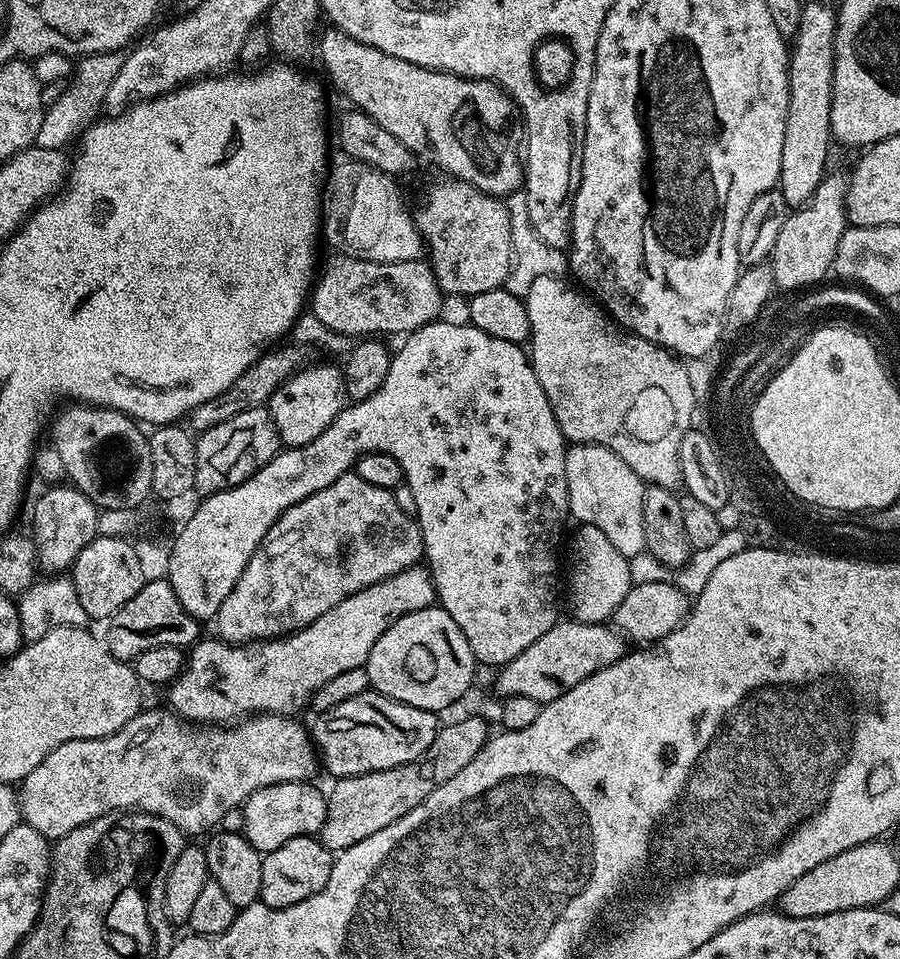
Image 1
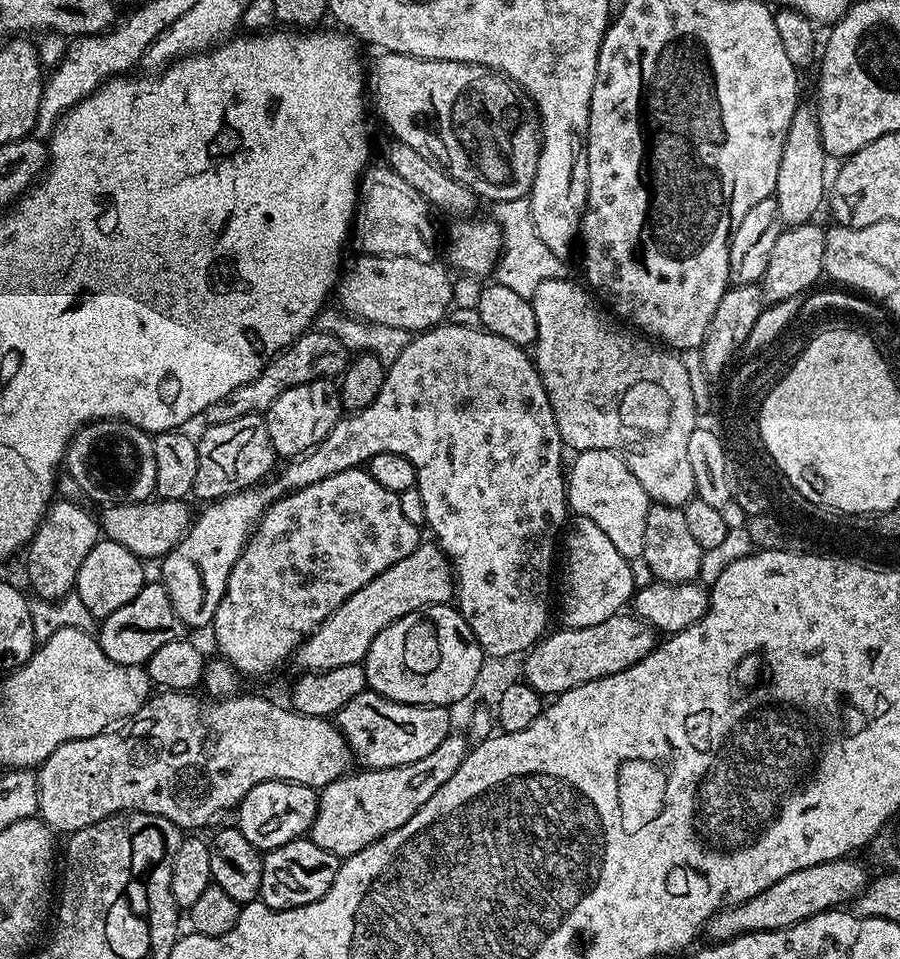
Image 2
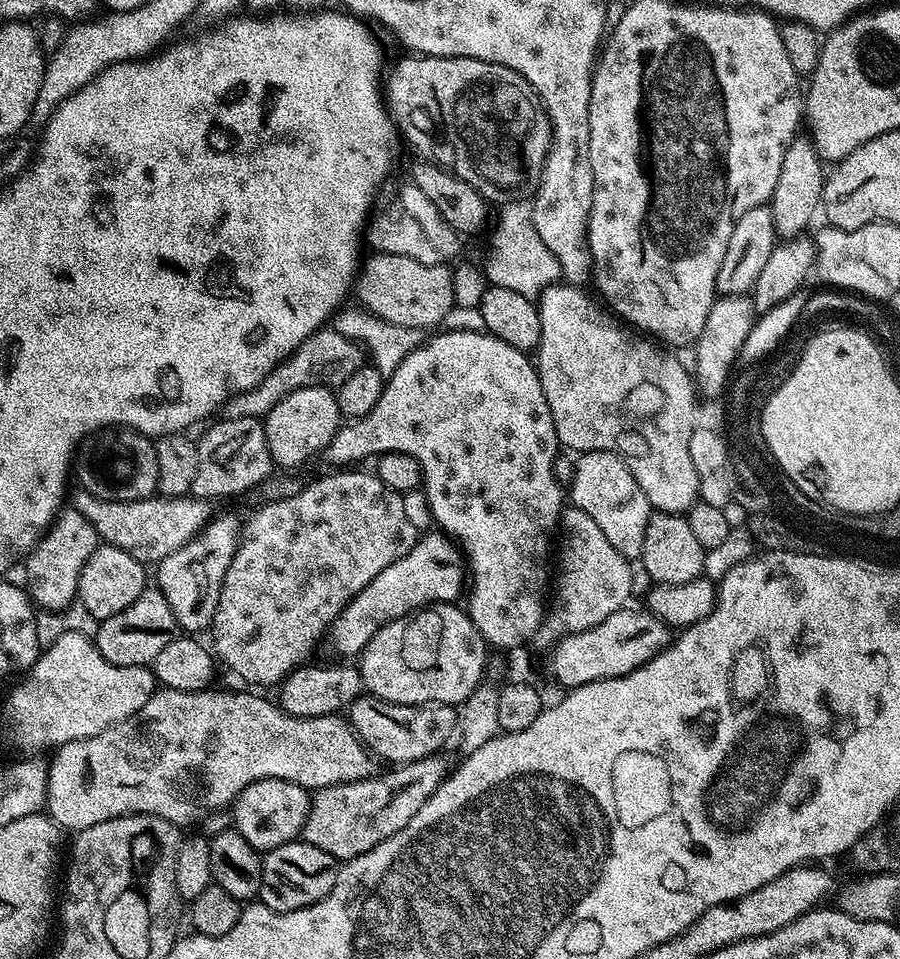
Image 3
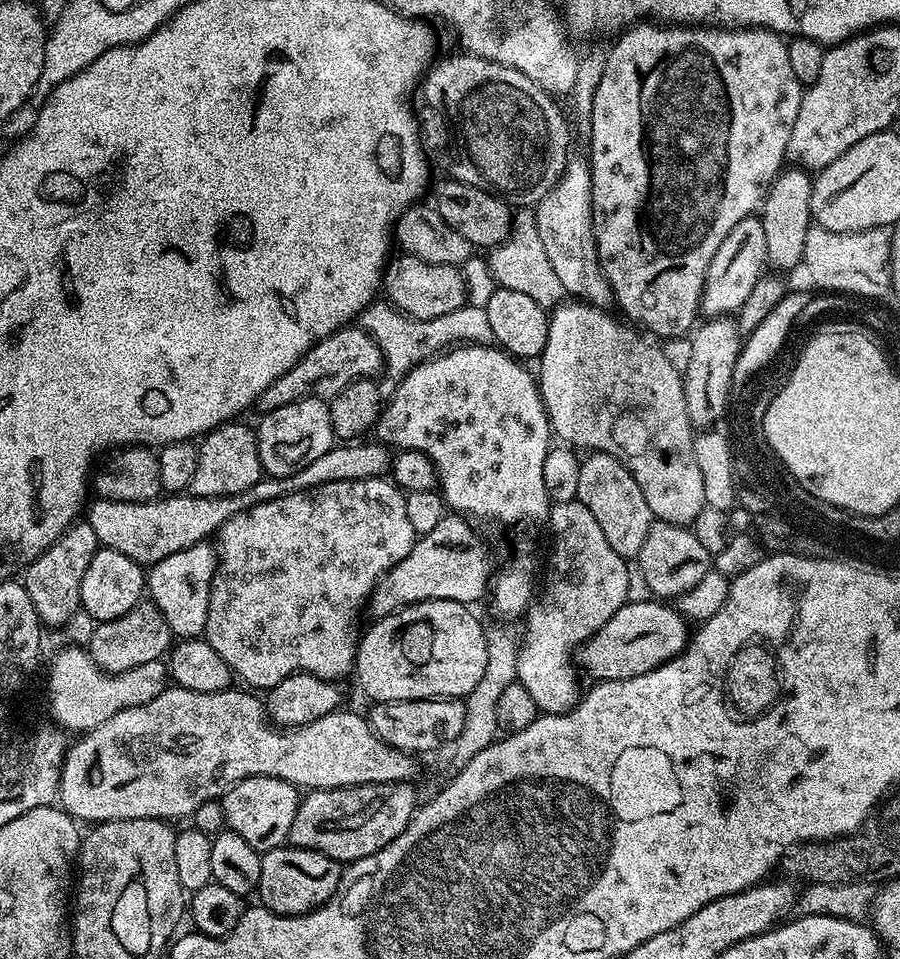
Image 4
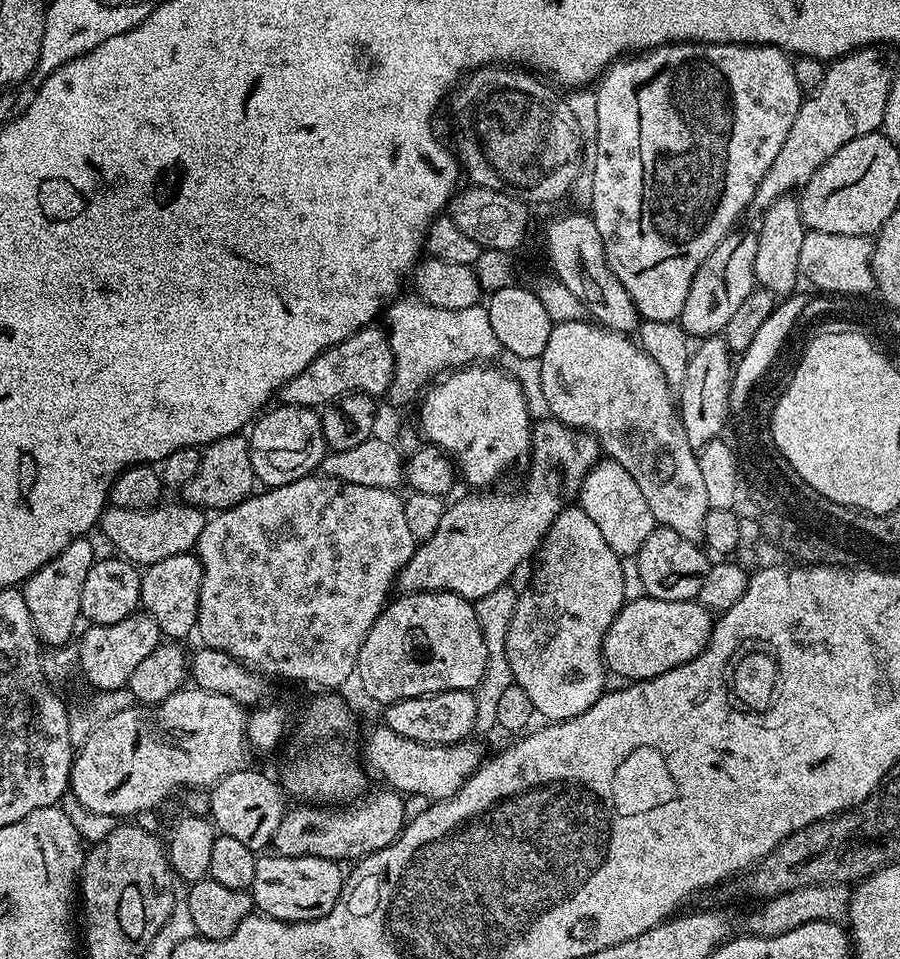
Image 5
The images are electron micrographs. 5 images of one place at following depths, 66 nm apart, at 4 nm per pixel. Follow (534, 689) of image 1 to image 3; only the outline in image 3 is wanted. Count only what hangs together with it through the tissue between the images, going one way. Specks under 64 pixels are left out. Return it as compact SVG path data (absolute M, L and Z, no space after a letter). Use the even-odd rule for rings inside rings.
M628 606L619 608L610 614L610 618L606 618L606 622L598 622L598 626L590 626L581 632L569 632L553 647L557 648L552 652L552 672L564 690L630 674L668 647L668 625L650 611L631 612L630 609Z

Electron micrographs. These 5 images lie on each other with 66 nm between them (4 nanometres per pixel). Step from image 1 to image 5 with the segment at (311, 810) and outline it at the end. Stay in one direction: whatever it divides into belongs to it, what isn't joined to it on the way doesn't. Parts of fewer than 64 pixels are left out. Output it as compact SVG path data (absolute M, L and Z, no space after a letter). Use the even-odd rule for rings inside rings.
M251 767L240 772L226 774L226 778L218 781L211 789L212 808L210 819L218 829L219 835L238 838L250 850L259 853L271 845L274 832L282 822L286 811L286 793L279 783L276 784L264 772L252 772Z

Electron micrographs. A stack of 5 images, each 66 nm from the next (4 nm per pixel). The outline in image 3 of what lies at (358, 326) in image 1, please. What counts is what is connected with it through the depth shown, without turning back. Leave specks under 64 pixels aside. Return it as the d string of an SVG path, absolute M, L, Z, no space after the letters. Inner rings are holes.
M376 252L370 256L363 261L354 286L355 295L360 295L359 303L365 309L397 326L428 330L443 325L455 305L453 269L449 265L426 266L400 254Z

